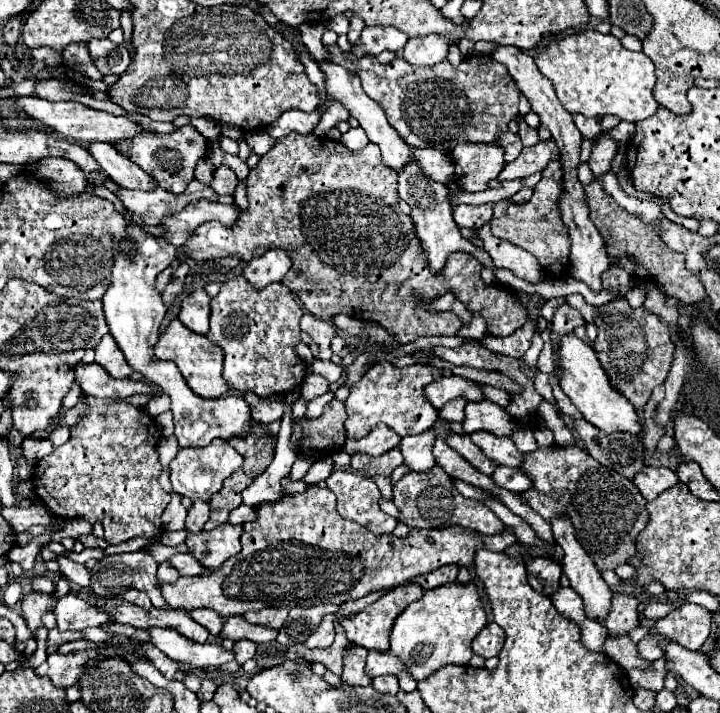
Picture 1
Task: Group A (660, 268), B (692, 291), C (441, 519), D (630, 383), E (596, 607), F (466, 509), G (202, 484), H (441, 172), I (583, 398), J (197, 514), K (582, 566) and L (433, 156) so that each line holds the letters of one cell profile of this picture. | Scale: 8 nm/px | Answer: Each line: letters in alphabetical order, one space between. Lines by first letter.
A B
C F
D
E K
G
H L
I
J

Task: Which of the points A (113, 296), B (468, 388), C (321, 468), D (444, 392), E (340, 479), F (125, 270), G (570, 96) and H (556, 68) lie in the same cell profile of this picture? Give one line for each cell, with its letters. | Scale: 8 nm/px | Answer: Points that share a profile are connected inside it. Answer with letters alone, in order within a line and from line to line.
A F
B D
C
E
G H

